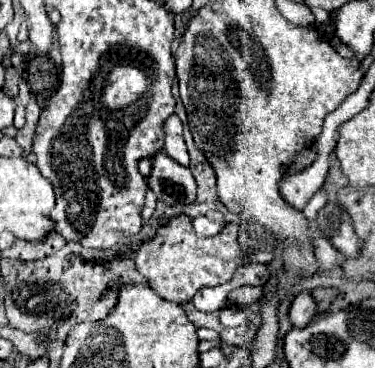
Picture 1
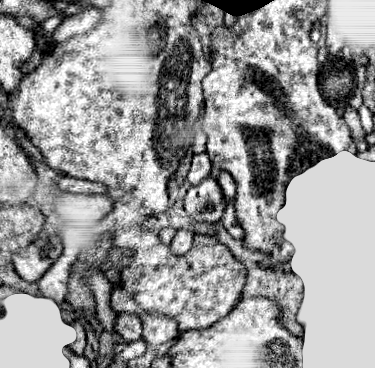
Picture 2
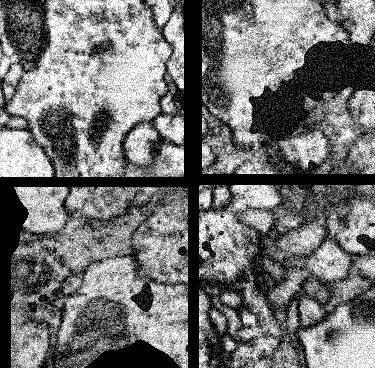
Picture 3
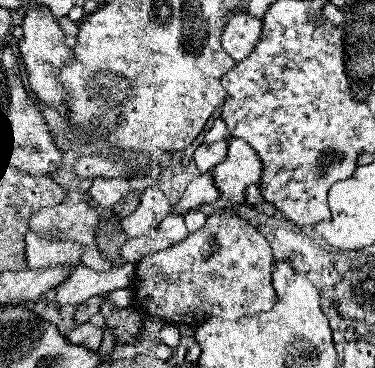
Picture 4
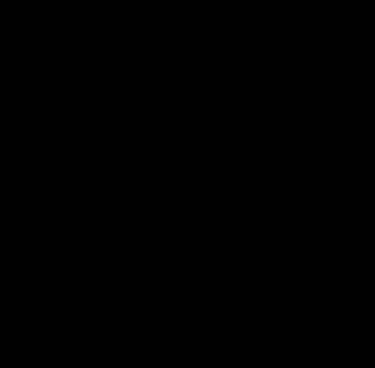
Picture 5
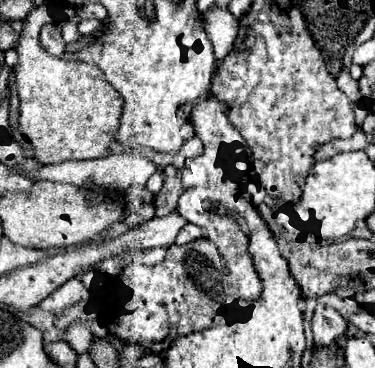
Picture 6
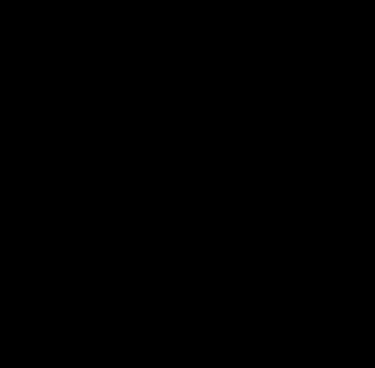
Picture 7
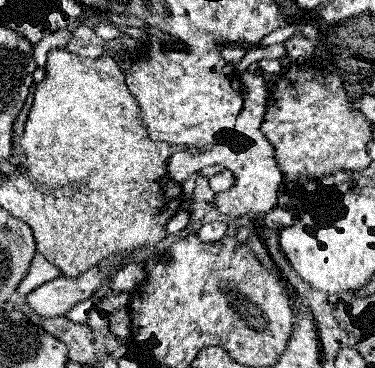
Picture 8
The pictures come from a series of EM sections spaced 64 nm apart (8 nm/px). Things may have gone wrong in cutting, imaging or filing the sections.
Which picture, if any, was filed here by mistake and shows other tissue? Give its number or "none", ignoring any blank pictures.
none

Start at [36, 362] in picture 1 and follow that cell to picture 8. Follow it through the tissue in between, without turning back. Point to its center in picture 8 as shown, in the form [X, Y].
[350, 365]

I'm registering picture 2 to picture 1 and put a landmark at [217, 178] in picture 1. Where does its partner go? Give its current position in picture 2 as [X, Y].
[168, 193]

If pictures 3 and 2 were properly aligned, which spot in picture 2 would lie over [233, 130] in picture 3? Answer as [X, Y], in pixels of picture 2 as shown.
[163, 182]

